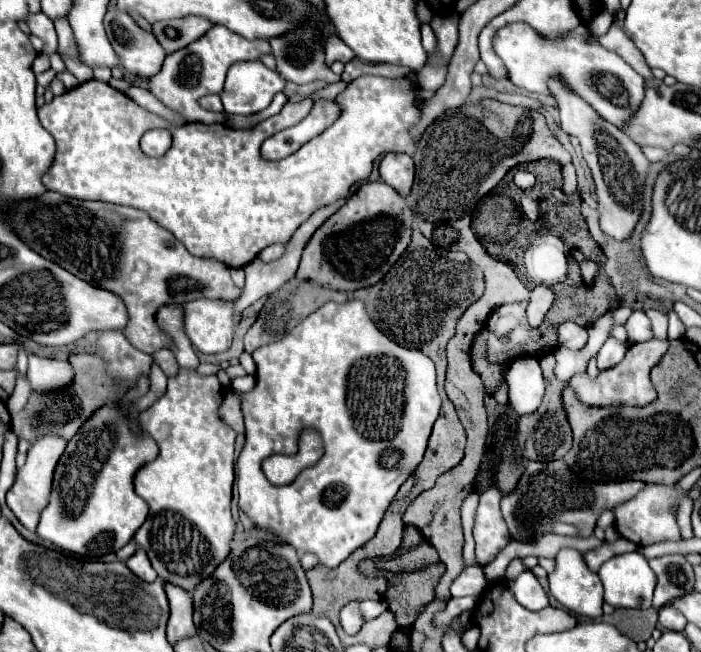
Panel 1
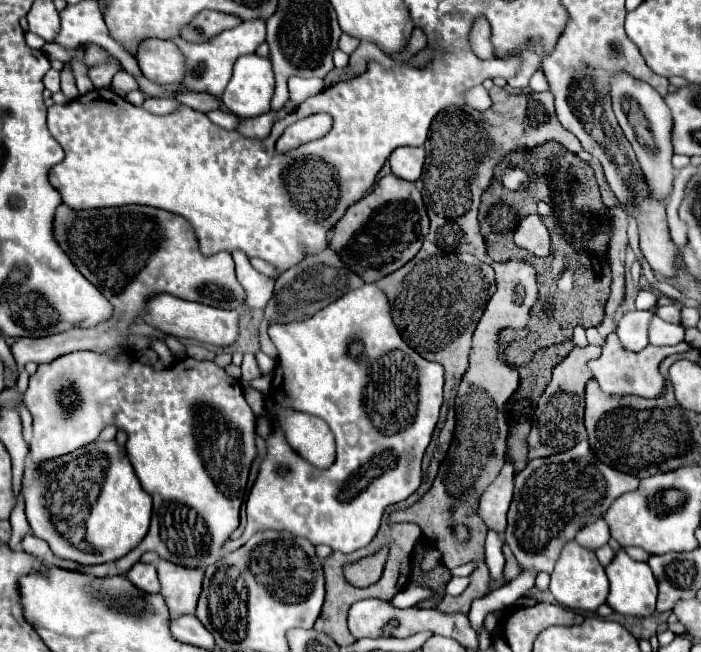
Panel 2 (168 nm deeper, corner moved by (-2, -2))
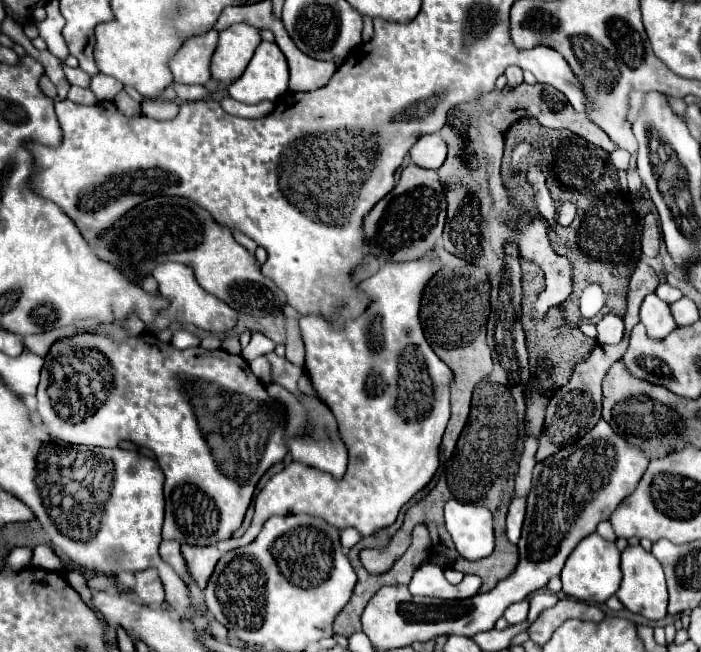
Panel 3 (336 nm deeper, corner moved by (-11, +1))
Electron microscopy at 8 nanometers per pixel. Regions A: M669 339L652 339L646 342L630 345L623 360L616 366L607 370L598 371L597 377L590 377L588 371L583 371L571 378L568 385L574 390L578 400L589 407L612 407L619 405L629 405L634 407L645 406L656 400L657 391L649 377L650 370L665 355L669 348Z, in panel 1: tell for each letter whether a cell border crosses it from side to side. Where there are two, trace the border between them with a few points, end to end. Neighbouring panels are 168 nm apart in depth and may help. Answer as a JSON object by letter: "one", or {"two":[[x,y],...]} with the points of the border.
{"A":"one"}

